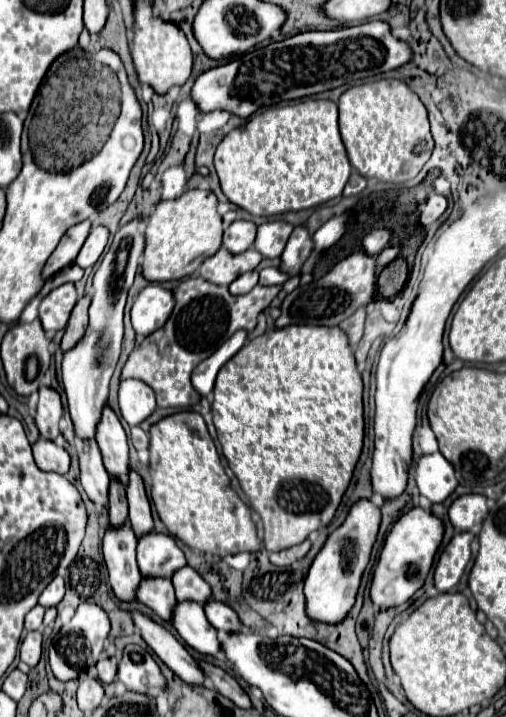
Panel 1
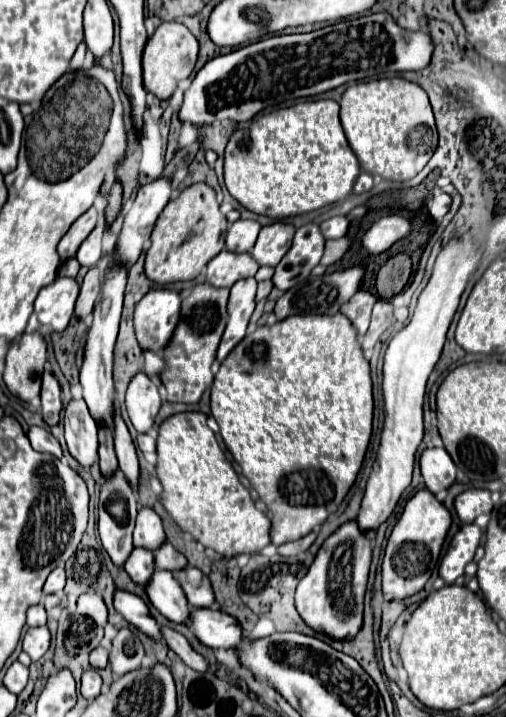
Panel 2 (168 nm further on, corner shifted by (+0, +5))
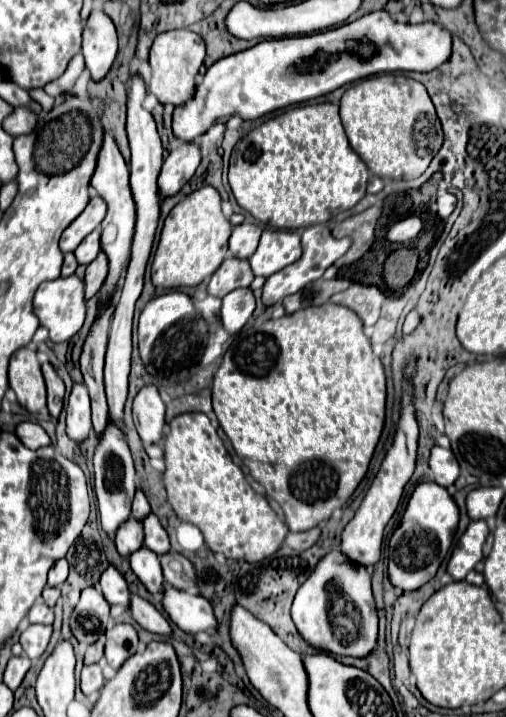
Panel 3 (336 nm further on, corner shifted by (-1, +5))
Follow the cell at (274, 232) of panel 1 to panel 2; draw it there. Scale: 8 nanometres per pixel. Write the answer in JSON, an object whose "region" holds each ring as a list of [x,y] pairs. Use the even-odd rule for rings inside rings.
{"region":[[[276,221],[272,225],[262,227],[262,231],[258,235],[258,241],[252,249],[252,257],[260,265],[276,267],[280,263],[280,259],[286,255],[286,251],[290,249],[294,231],[296,231],[294,225],[282,223],[282,221]]]}

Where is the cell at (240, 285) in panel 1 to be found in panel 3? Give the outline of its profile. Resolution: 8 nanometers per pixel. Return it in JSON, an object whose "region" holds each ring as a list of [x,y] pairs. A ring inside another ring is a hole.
{"region":[[[249,287],[231,291],[229,295],[223,297],[221,323],[233,335],[249,321],[253,311],[255,311],[255,297],[253,297],[253,291]]]}

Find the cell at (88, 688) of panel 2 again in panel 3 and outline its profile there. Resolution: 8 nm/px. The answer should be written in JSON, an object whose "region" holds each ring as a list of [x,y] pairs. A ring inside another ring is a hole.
{"region":[[[97,663],[83,667],[83,671],[81,671],[81,691],[85,695],[91,695],[93,691],[99,691],[103,687],[103,683],[105,683],[105,679],[103,679],[101,667]]]}

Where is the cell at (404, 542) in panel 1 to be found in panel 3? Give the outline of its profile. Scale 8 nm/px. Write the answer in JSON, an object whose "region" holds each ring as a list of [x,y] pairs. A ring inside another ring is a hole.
{"region":[[[425,481],[419,483],[407,503],[401,525],[395,529],[389,541],[389,579],[399,591],[415,591],[429,583],[453,543],[453,533],[459,523],[459,507],[445,487]]]}

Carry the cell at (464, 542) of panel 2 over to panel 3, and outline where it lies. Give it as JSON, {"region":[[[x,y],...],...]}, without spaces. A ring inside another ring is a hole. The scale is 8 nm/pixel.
{"region":[[[471,521],[459,543],[455,545],[451,559],[447,563],[449,575],[459,581],[483,559],[483,545],[487,539],[489,527],[485,521]]]}

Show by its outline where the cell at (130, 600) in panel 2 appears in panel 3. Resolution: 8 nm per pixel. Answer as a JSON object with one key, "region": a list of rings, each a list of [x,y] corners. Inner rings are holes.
{"region":[[[109,565],[109,567],[101,573],[99,583],[101,583],[103,597],[105,597],[111,605],[119,603],[119,605],[125,605],[125,607],[127,607],[127,601],[129,601],[127,583],[125,583],[123,575],[121,575],[113,565]]]}

